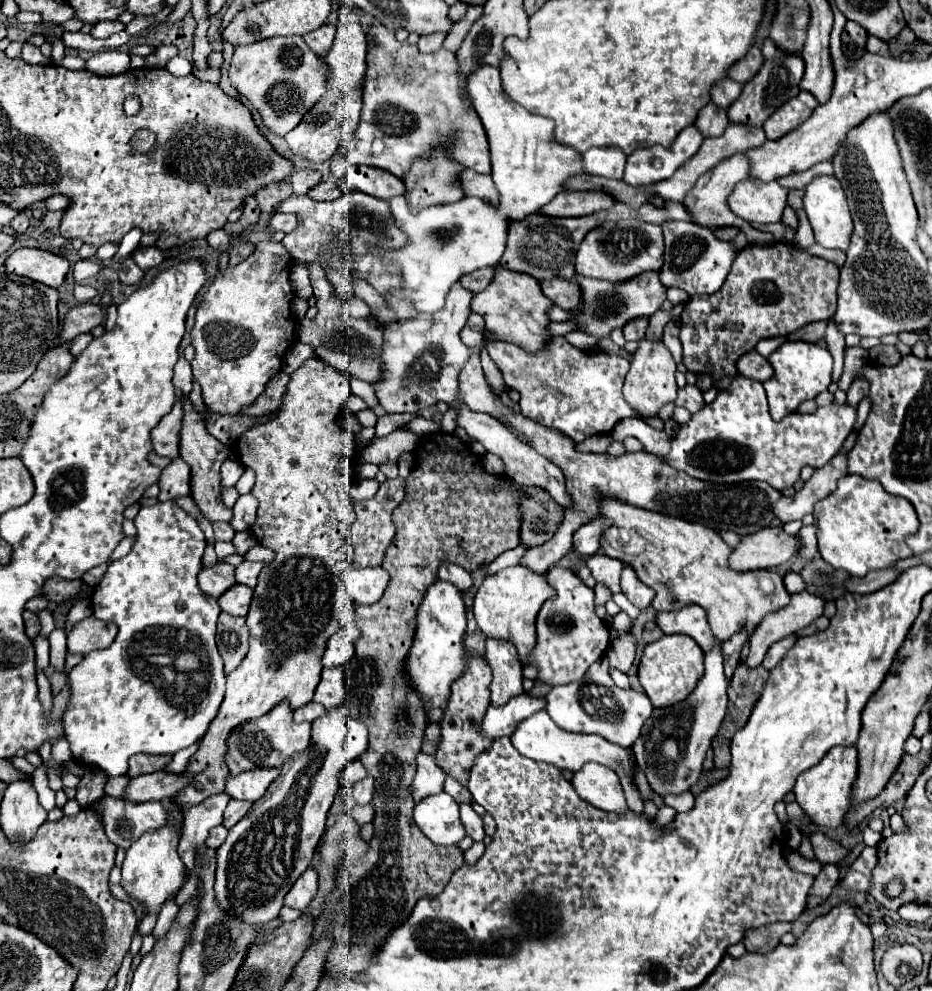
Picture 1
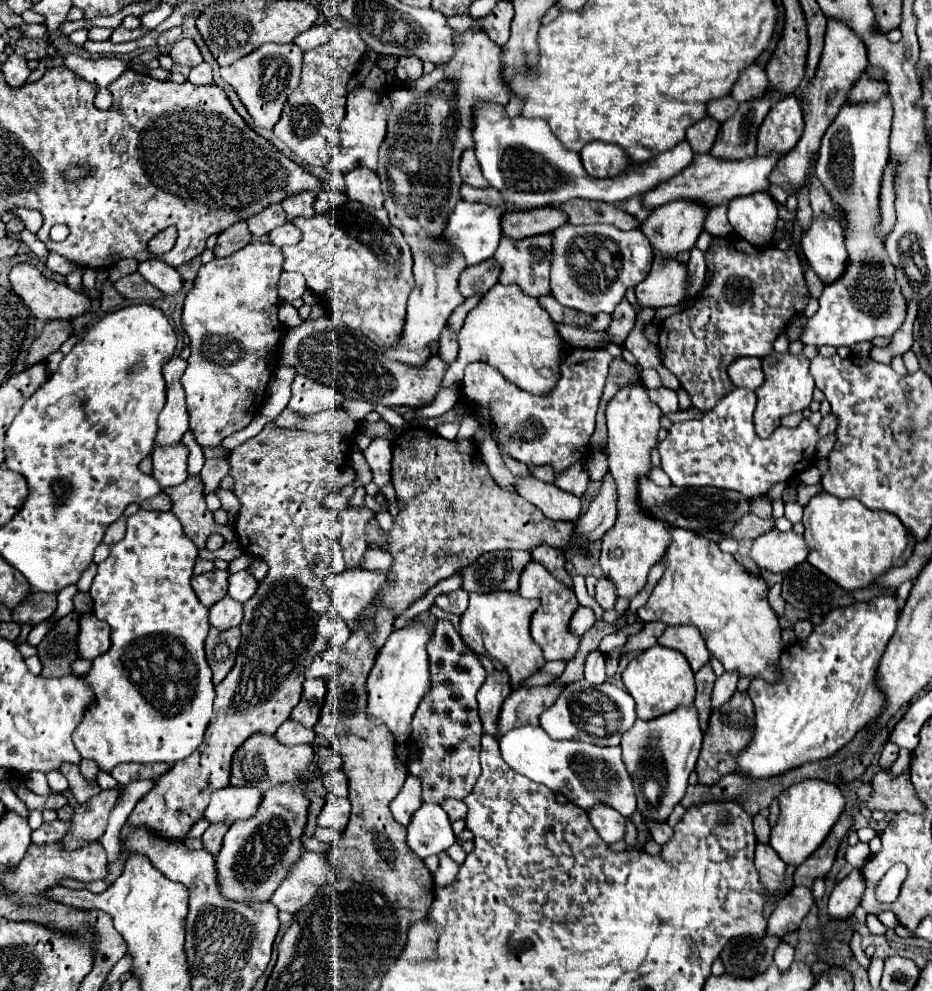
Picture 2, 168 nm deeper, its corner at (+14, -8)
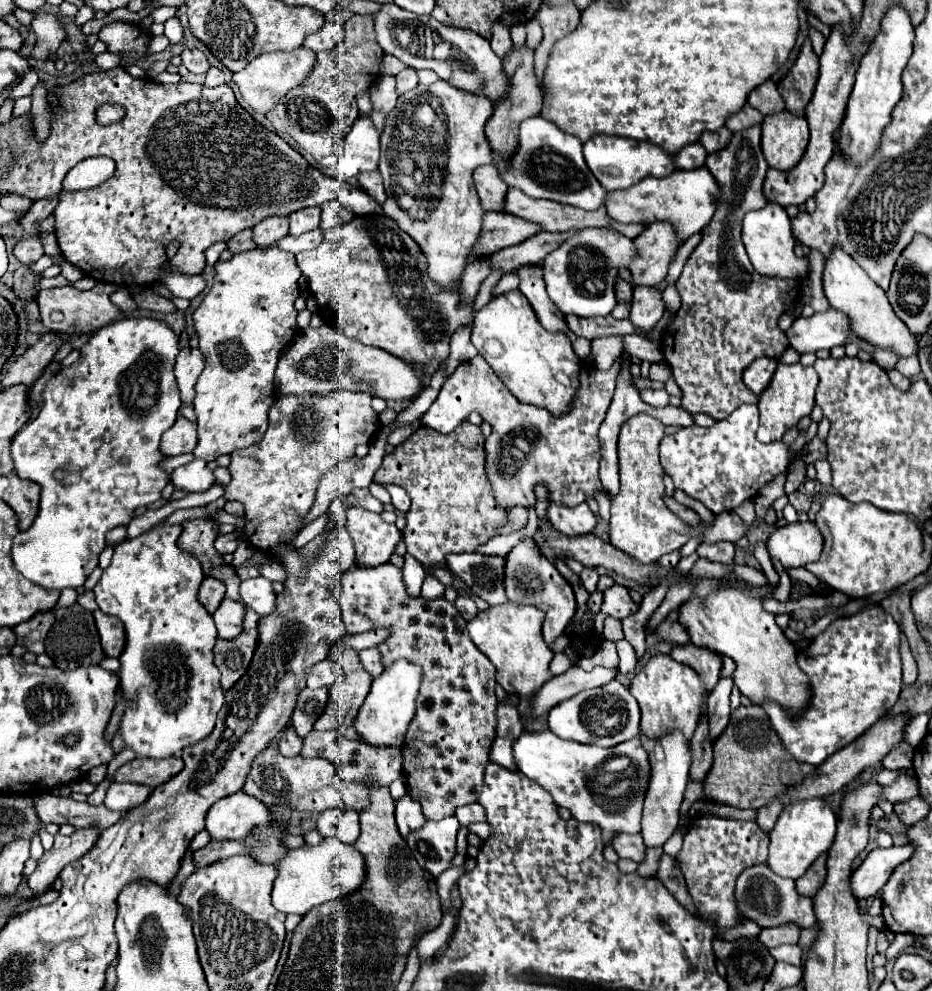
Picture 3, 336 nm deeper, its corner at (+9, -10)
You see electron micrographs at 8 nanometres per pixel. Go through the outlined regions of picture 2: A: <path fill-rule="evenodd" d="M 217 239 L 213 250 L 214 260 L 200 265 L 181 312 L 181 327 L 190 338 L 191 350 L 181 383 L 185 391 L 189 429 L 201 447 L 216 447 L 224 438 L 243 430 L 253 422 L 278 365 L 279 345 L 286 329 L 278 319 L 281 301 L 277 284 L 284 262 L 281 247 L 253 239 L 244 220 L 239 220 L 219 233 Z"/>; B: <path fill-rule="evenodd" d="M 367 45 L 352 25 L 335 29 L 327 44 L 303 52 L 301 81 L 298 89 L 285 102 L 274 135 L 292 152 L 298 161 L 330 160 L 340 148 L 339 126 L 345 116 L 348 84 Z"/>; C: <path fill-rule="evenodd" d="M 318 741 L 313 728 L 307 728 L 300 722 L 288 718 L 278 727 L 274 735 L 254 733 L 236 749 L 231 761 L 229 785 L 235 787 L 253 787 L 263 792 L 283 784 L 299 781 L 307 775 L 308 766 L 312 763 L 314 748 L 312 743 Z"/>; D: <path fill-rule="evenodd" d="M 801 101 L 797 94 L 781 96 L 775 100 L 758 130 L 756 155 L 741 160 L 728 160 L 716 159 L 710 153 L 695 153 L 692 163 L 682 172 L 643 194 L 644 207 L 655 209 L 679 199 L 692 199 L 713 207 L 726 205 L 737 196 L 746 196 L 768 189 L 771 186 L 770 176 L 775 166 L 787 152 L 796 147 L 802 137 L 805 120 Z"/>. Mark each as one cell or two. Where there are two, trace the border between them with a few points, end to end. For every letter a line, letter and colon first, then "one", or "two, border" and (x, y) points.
A: two, border (252, 239), (229, 255), (215, 257)
B: one
C: two, border (274, 735), (281, 743), (288, 745), (299, 743), (309, 743), (311, 745)
D: two, border (756, 155), (764, 155), (770, 151), (779, 151), (784, 155)

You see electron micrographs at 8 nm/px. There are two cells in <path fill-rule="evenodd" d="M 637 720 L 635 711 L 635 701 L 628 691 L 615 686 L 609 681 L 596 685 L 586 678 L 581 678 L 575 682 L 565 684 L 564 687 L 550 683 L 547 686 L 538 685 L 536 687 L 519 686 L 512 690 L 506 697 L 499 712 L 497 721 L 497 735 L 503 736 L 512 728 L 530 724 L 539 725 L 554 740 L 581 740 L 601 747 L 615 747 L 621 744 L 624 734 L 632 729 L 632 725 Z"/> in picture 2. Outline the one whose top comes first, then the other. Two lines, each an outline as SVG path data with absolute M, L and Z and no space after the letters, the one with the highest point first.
M586 678L565 684L560 695L547 710L539 717L539 726L544 729L554 740L581 740L601 747L615 747L621 744L624 734L632 729L637 720L635 701L628 691L615 686L609 681L596 685Z
M554 683L536 687L519 686L513 689L499 712L497 735L503 736L518 726L539 725L540 715L552 706L562 689L562 686Z

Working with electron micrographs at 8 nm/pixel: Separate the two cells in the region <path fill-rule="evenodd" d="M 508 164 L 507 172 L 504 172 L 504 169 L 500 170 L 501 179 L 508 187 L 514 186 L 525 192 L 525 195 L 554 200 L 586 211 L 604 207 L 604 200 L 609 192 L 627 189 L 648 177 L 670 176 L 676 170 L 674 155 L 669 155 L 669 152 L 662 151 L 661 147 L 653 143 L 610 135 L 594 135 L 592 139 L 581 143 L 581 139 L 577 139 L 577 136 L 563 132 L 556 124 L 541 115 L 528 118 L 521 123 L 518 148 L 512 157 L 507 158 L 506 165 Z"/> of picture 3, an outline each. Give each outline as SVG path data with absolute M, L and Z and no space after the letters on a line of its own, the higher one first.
M541 115L528 118L520 125L518 148L507 158L507 172L500 170L501 179L538 199L554 200L571 207L592 211L604 207L607 192L598 184L584 159L581 139L563 132Z
M594 135L592 139L582 143L582 149L587 167L607 193L627 189L648 177L670 176L676 170L674 155L669 155L669 152L662 151L661 147L653 143L618 136Z

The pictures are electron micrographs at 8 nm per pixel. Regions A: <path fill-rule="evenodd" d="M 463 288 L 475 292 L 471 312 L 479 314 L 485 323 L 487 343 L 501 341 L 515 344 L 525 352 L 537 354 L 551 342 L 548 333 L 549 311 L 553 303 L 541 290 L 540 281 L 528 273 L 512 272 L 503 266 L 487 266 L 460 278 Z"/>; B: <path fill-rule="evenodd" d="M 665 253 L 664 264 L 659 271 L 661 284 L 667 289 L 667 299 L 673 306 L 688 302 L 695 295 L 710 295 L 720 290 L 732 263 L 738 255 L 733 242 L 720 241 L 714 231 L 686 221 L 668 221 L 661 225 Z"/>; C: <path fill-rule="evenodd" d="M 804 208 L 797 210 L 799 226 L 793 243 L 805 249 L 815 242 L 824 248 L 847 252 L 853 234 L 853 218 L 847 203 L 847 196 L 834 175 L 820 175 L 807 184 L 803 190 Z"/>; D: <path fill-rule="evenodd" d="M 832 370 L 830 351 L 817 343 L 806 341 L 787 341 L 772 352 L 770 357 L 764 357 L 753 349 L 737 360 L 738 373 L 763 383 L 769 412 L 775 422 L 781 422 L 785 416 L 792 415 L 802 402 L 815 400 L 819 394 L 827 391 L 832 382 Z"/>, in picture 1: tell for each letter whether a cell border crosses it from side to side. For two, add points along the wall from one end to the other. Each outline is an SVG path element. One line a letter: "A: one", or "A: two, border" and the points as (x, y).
A: two, border (496, 266), (493, 277), (486, 287), (482, 291), (475, 293)
B: two, border (666, 288), (678, 287), (690, 296)
C: two, border (803, 208), (813, 233), (813, 238), (816, 241)
D: two, border (768, 357), (767, 360), (772, 366), (773, 374), (763, 383)

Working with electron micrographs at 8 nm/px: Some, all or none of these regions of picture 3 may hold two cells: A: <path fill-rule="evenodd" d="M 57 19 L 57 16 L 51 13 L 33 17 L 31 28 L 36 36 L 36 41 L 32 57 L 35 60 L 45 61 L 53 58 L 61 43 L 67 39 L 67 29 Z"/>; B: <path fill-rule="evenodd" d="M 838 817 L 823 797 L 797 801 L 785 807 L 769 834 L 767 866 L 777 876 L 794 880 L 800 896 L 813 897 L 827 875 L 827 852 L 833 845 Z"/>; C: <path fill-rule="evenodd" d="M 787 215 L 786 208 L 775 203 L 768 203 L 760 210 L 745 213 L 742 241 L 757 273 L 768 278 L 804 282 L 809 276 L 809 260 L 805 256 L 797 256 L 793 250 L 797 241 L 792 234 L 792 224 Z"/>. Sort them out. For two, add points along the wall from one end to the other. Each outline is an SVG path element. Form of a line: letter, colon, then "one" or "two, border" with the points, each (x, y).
A: one
B: two, border (825, 853), (823, 852), (794, 881)
C: one

